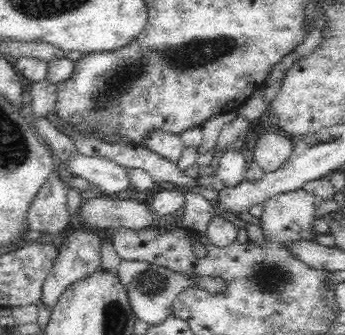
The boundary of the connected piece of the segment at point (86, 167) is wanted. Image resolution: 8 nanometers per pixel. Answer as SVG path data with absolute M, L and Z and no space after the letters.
M77 154L60 165L66 165L75 177L86 179L110 196L124 196L132 185L128 168L109 159Z

